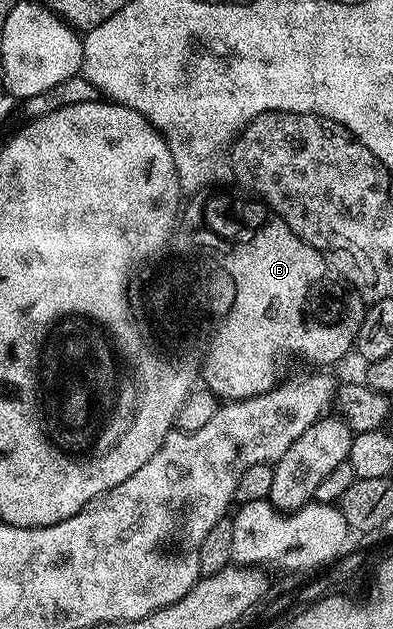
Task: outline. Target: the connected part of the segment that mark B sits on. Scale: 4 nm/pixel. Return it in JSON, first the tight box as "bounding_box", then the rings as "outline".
{"bounding_box":[203,219,367,401],"outline":[[[281,219],[274,223],[269,223],[249,247],[241,247],[241,251],[234,250],[233,255],[229,255],[229,268],[233,270],[233,275],[237,275],[237,307],[233,307],[233,315],[229,315],[229,323],[221,327],[221,335],[217,335],[217,343],[213,347],[213,359],[206,359],[209,363],[209,375],[203,380],[204,386],[213,395],[225,401],[238,401],[240,399],[251,399],[257,395],[268,395],[270,391],[278,386],[277,378],[281,375],[281,363],[277,358],[280,355],[298,355],[301,359],[306,359],[309,363],[318,363],[318,368],[325,369],[328,363],[337,363],[345,354],[354,350],[359,333],[359,325],[363,325],[363,317],[367,310],[367,304],[356,291],[350,289],[343,282],[340,275],[329,266],[324,255],[317,251],[307,241],[303,241],[296,233],[290,229]]]}

